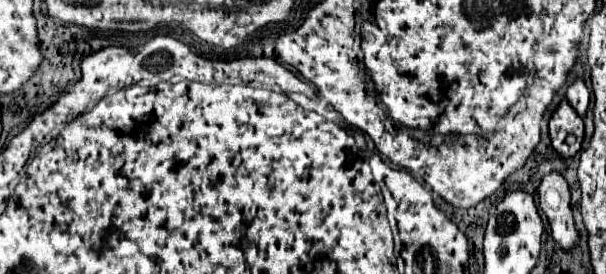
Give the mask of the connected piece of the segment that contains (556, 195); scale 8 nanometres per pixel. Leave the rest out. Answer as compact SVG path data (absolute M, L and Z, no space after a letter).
M552 172L552 174L544 176L544 180L538 188L538 194L540 194L540 208L548 216L554 242L564 252L570 254L574 248L578 248L580 234L578 234L578 230L574 226L574 218L572 218L568 182L558 172Z

